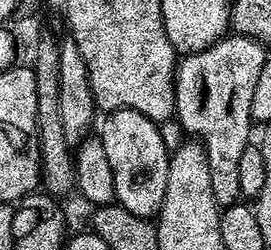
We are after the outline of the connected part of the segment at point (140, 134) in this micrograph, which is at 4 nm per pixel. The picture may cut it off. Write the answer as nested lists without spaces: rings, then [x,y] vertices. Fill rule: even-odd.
[[[112,109],[103,121],[101,136],[105,143],[105,155],[113,167],[115,200],[133,211],[138,217],[154,218],[165,199],[165,179],[169,179],[169,145],[163,142],[163,133],[156,122],[141,111]]]

